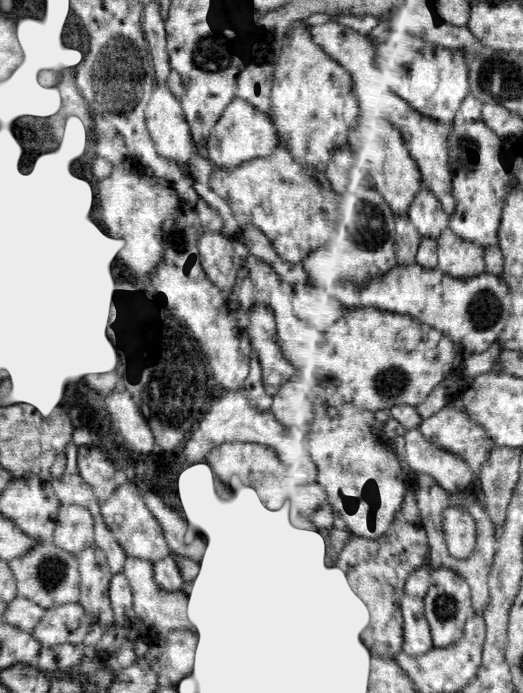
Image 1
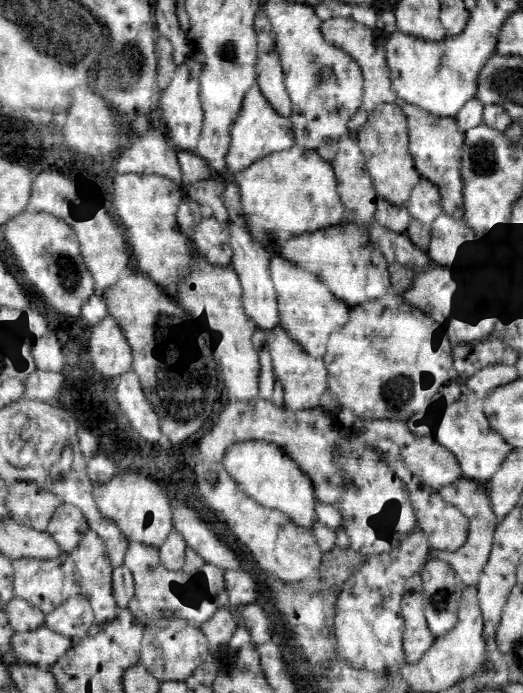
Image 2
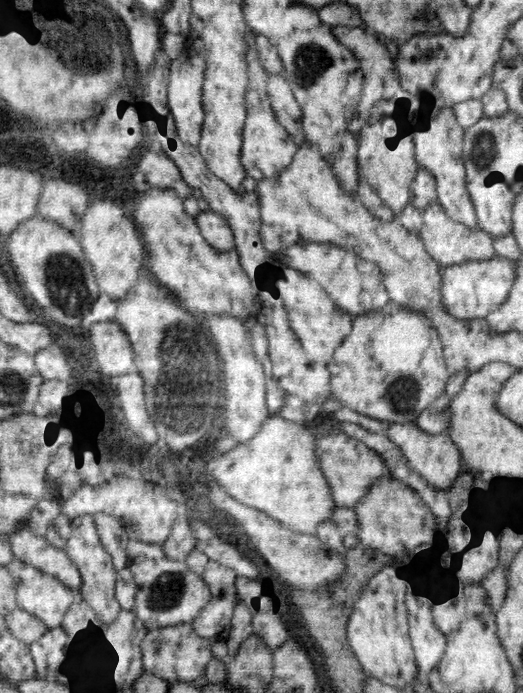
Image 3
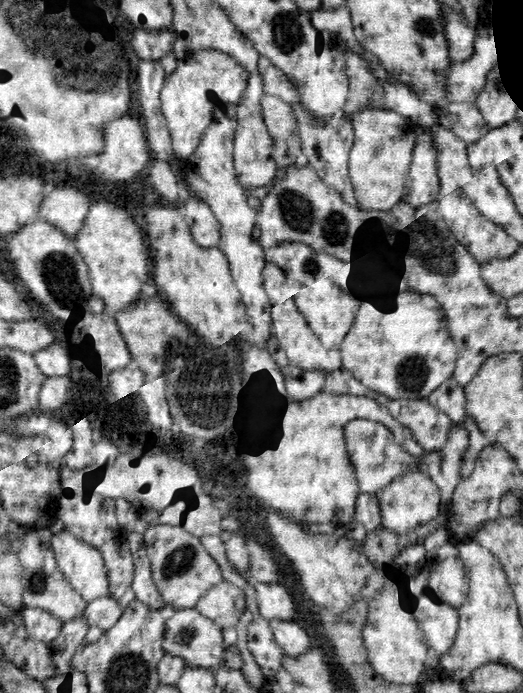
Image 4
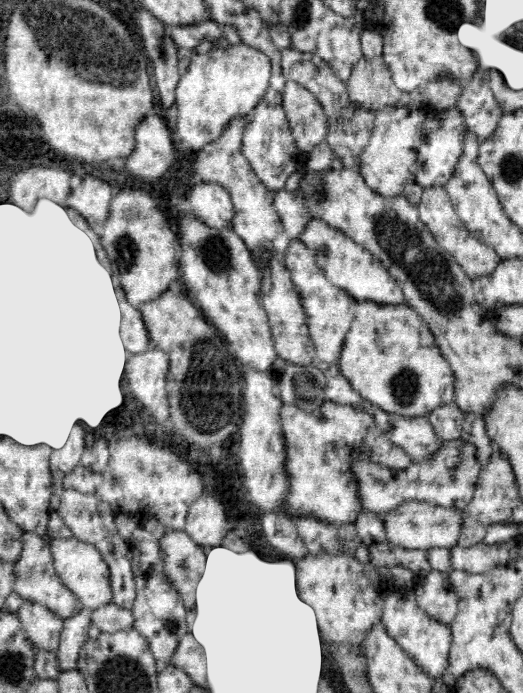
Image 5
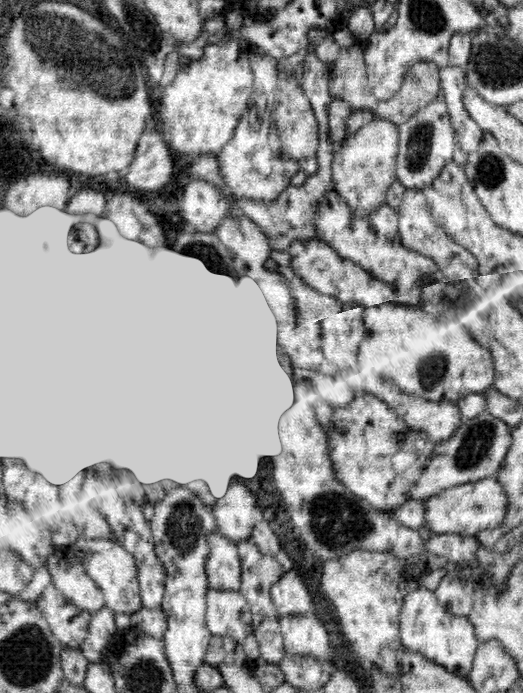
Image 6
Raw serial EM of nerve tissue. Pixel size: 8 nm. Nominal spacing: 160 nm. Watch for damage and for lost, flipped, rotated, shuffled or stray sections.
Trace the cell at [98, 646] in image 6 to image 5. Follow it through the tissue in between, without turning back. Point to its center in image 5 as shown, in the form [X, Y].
[74, 637]

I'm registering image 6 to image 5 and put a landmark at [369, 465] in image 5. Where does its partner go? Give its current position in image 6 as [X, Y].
[392, 453]

